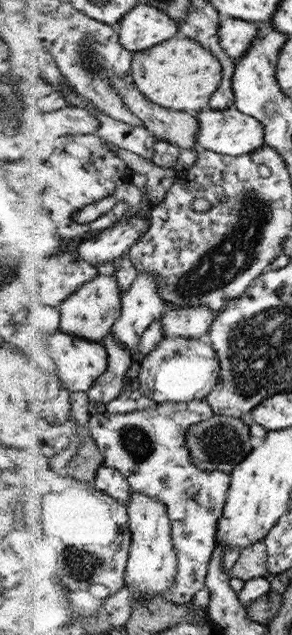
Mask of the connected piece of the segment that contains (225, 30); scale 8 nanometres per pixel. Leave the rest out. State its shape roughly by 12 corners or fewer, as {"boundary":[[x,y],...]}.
{"boundary":[[222,16],[221,46],[238,62],[264,21]]}

